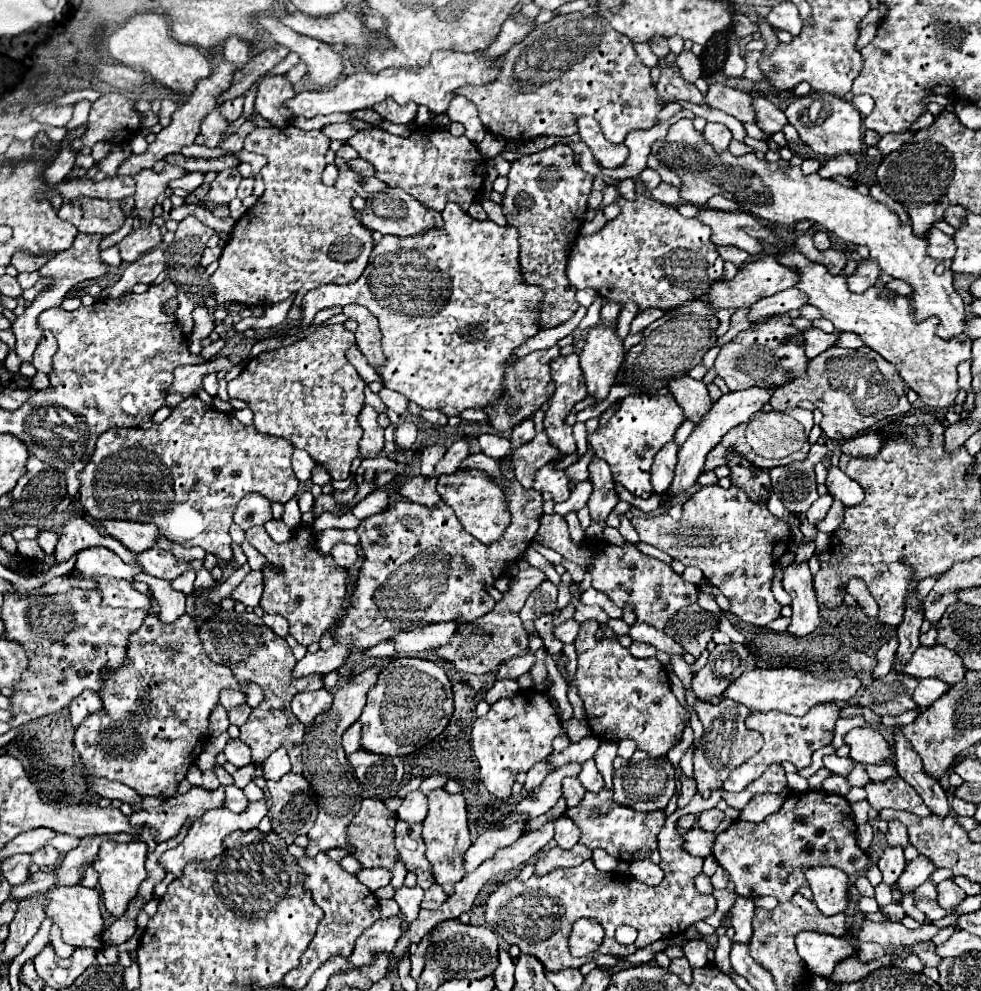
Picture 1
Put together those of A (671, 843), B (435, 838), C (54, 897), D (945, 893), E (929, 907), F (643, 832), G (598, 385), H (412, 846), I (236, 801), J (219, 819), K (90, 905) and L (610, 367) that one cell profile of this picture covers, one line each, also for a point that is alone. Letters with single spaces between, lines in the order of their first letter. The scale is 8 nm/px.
A
B
C K
D
E
F
G L
H
I
J

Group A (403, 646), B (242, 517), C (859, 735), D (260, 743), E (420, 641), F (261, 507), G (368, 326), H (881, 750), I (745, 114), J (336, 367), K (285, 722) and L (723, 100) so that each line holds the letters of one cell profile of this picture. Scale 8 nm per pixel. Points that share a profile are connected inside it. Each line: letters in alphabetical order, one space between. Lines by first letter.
A E
B F
C H
D K
G
I L
J

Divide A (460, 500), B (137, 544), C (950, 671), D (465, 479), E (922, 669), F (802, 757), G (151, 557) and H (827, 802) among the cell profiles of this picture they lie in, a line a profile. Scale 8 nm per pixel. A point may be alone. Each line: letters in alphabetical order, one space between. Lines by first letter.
A D
B
C E
F
G
H

